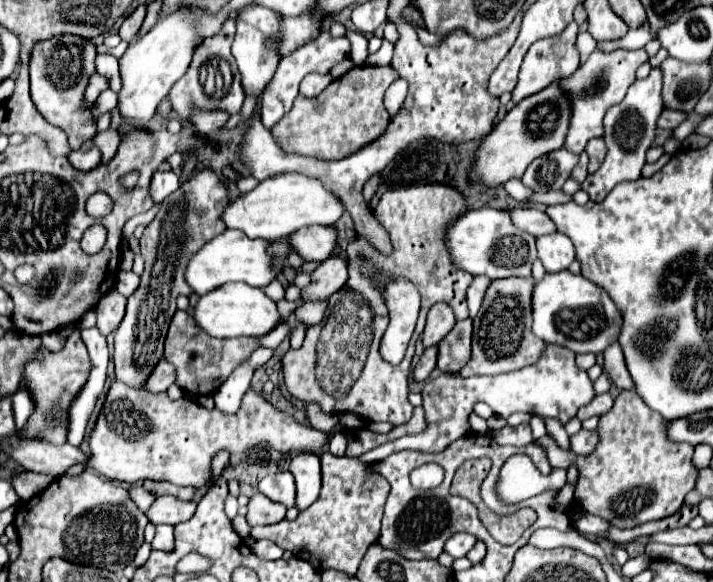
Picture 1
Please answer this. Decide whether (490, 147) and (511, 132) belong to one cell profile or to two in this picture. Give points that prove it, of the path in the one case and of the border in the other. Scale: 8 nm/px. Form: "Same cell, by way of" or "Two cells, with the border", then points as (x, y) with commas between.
Same cell, by way of (503, 141)

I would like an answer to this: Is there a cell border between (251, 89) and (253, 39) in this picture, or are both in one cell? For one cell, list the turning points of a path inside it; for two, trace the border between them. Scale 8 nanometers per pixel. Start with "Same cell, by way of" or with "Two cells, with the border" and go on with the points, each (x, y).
Same cell, by way of (253, 64)

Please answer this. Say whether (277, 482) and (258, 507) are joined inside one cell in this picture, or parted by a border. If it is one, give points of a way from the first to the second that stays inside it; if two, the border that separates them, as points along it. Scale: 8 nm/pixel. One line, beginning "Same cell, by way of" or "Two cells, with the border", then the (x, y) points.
Two cells, with the border (256, 491), (262, 492), (264, 495), (266, 495), (266, 497), (269, 497), (272, 501), (277, 501), (279, 504), (285, 505), (287, 508)

